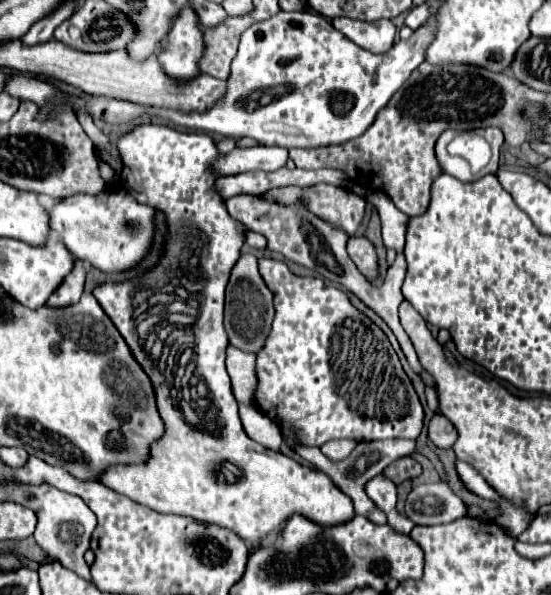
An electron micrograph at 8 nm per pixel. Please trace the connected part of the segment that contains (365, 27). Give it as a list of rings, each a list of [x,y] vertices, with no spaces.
[[[343,16],[343,18],[333,18],[333,26],[349,40],[353,40],[353,44],[373,54],[385,54],[395,40],[395,26],[391,24],[391,20],[363,22]]]

